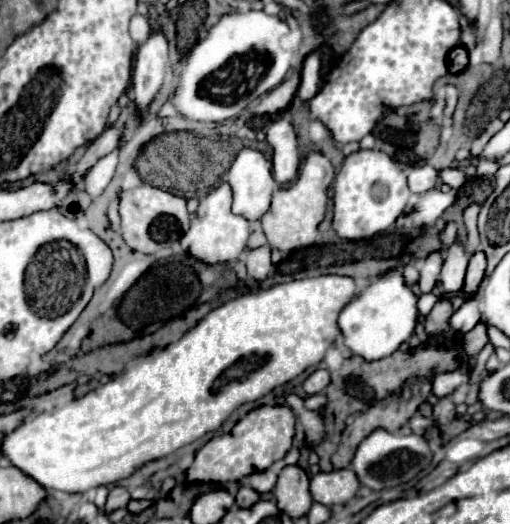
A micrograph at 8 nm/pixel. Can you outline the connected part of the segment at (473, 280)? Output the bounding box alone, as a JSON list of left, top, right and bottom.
[464,251,486,295]

